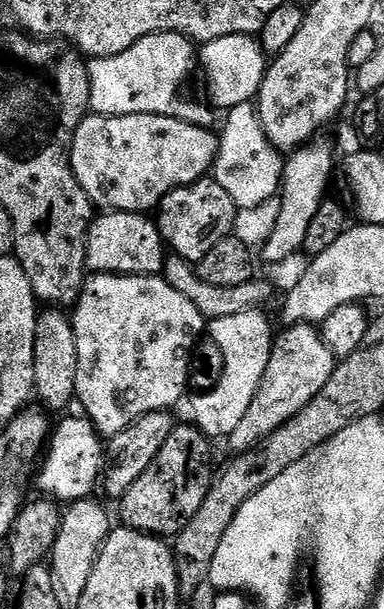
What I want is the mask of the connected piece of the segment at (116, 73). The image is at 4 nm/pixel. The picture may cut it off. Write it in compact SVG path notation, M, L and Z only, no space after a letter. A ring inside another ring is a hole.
M155 33L138 39L134 47L122 51L117 57L89 60L91 112L101 117L153 113L177 117L186 123L211 126L213 110L207 104L199 105L196 101L180 98L192 68L195 70L197 65L197 46L180 33Z

